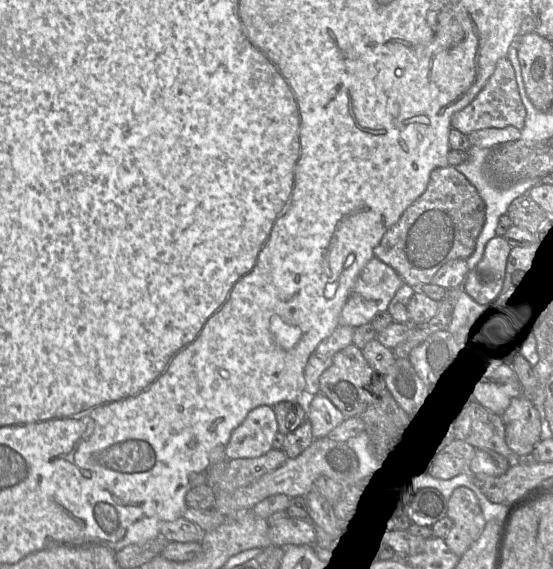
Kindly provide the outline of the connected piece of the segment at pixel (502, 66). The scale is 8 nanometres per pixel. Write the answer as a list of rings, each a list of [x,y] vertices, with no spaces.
[[[507,57],[497,61],[495,70],[485,86],[463,109],[451,119],[451,126],[465,135],[485,128],[505,128],[514,126],[520,131],[524,128],[526,109],[521,101],[514,68]]]

